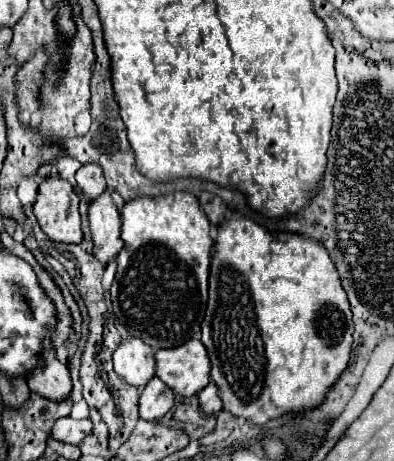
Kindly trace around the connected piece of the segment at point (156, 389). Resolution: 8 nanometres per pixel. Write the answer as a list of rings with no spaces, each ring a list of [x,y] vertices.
[[[153,378],[141,392],[139,416],[149,422],[161,420],[173,408],[173,400],[173,392],[159,378]]]

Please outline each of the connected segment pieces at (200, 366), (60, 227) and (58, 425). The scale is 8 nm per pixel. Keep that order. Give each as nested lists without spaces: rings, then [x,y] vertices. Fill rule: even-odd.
[[[189,340],[177,348],[155,354],[157,376],[177,394],[195,396],[209,384],[209,358],[201,340]]]
[[[45,178],[39,184],[39,194],[33,212],[41,230],[53,240],[63,244],[77,244],[83,240],[79,196],[73,186],[63,178]]]
[[[61,418],[55,422],[51,430],[51,438],[67,442],[67,444],[79,444],[89,432],[91,432],[91,420],[73,420],[73,418]]]

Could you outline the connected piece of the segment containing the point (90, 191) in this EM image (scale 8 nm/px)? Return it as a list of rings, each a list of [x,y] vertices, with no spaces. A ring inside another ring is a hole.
[[[83,164],[77,170],[77,186],[87,198],[97,198],[99,194],[105,192],[105,178],[101,172],[99,164]]]

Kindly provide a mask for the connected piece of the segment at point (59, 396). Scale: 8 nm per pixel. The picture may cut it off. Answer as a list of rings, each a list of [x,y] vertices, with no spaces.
[[[45,340],[45,352],[41,356],[39,366],[33,372],[29,372],[27,384],[29,384],[31,392],[35,392],[47,400],[61,402],[61,400],[69,398],[69,394],[71,394],[69,368],[55,358],[55,350],[49,340]]]

